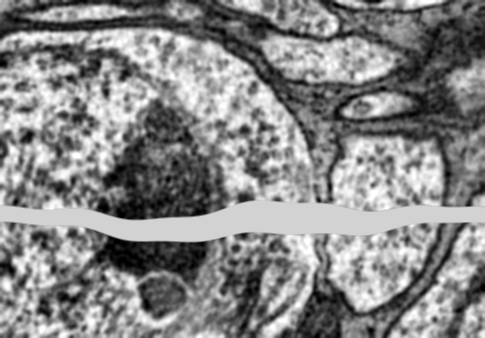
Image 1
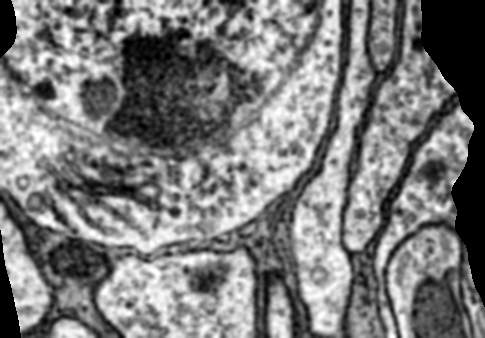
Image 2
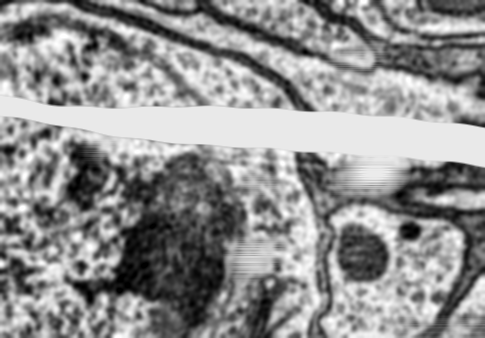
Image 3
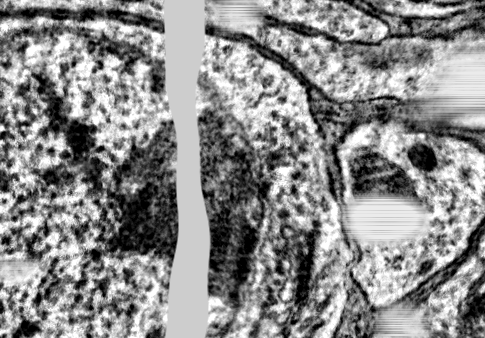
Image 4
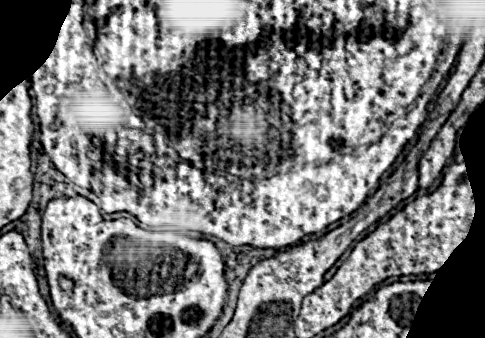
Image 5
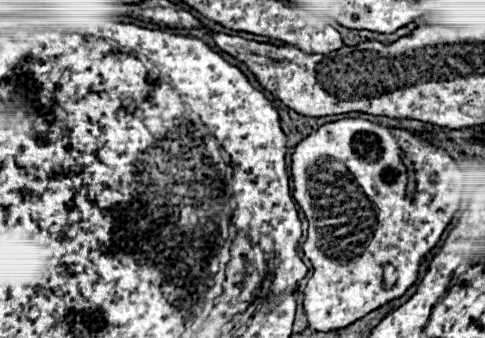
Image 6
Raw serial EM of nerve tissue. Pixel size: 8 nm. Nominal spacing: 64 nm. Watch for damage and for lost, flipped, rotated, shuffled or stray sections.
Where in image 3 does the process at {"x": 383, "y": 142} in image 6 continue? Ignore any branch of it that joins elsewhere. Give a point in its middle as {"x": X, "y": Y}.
{"x": 390, "y": 271}

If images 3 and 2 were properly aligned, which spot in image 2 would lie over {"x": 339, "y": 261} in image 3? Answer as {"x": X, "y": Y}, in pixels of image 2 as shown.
{"x": 193, "y": 257}

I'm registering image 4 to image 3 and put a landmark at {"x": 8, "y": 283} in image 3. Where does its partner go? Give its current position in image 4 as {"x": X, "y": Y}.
{"x": 17, "y": 251}

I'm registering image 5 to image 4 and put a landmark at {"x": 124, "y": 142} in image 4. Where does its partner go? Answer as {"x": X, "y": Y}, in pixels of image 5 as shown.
{"x": 301, "y": 80}

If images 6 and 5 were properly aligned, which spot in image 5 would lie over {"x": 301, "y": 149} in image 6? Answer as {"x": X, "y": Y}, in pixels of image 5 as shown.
{"x": 220, "y": 254}

